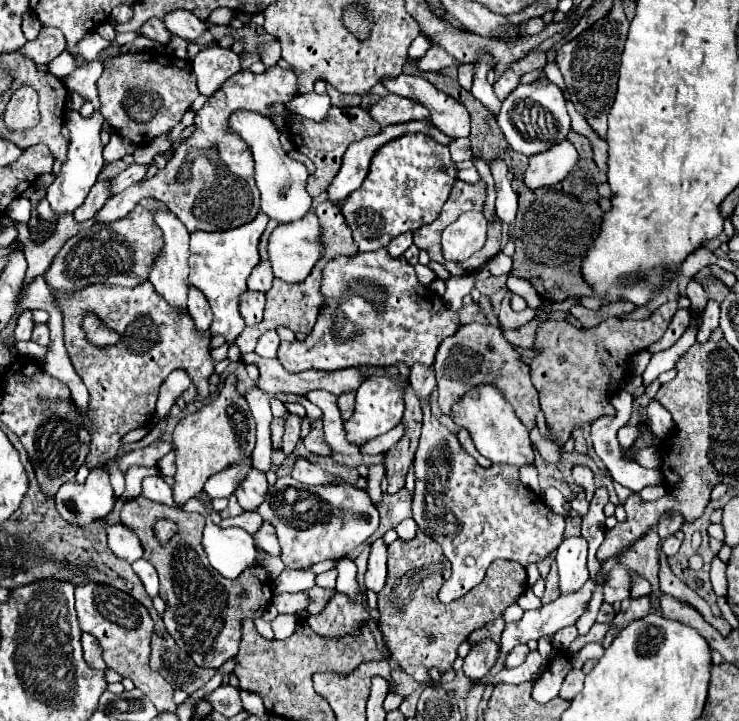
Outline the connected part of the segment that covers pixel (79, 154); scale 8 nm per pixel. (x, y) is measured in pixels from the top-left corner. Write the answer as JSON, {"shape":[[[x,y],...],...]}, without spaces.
{"shape":[[[70,110],[66,124],[68,124],[68,132],[70,132],[68,162],[62,166],[56,180],[46,188],[46,200],[50,200],[50,206],[58,216],[64,214],[64,212],[74,212],[86,200],[90,188],[96,184],[98,174],[100,174],[102,166],[104,166],[102,142],[100,142],[104,116],[98,110],[92,116],[82,116],[80,112]]]}

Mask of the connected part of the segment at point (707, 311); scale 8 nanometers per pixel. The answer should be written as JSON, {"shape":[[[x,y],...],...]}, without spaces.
{"shape":[[[710,300],[708,308],[704,308],[702,326],[698,330],[698,340],[706,340],[710,336],[710,332],[718,326],[718,322],[720,322],[720,302]]]}

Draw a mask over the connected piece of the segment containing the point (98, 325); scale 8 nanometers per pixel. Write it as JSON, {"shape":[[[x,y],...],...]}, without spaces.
{"shape":[[[86,312],[82,320],[82,328],[90,344],[96,344],[96,346],[116,346],[118,344],[118,332],[112,332],[112,328],[104,326],[104,322],[100,322],[94,312]]]}

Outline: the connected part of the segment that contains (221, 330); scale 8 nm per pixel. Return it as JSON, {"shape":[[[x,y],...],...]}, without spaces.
{"shape":[[[258,214],[252,222],[224,232],[192,232],[190,234],[190,282],[204,292],[214,312],[210,334],[224,336],[232,344],[244,330],[244,320],[238,312],[240,296],[246,292],[246,280],[252,268],[260,262],[258,240],[268,224],[268,216]]]}

